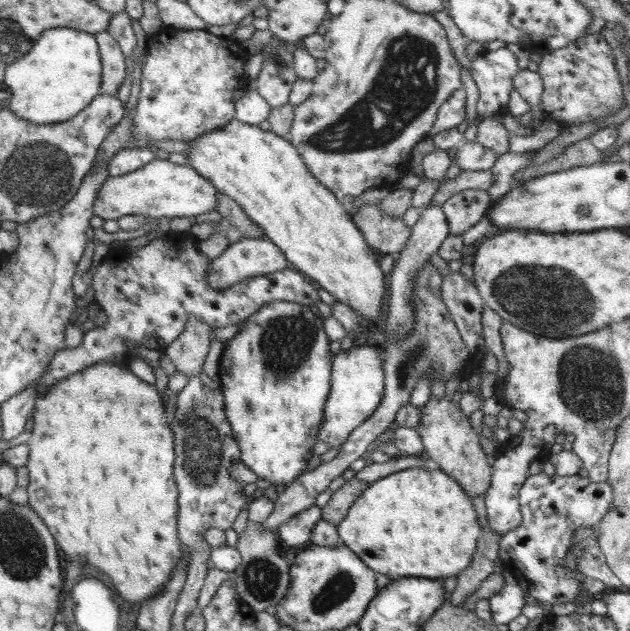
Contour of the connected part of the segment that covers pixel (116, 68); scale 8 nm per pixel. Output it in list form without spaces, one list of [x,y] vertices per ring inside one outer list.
[[[108,31],[96,32],[94,36],[99,46],[102,64],[102,86],[99,93],[114,96],[126,76],[124,55],[118,42]]]

